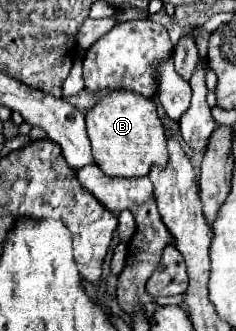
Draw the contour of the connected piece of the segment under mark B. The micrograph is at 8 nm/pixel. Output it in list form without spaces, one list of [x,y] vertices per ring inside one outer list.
[[[115,90],[99,98],[97,106],[85,116],[87,134],[93,146],[95,164],[109,178],[139,178],[147,176],[153,166],[169,162],[165,128],[157,116],[157,106],[151,98],[127,90]]]

